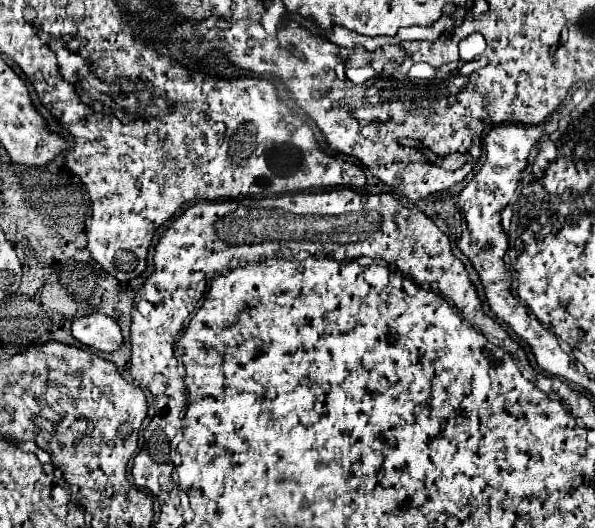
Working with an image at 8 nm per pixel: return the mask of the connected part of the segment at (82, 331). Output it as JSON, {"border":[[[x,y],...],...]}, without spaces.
{"border":[[[101,313],[75,319],[71,325],[71,333],[79,343],[93,347],[97,351],[107,351],[107,353],[119,349],[123,343],[121,329],[115,323],[115,319]]]}

